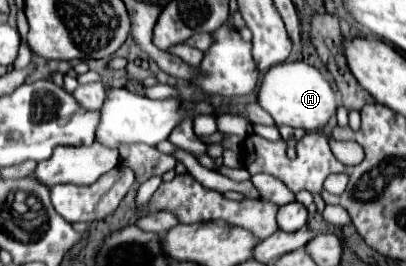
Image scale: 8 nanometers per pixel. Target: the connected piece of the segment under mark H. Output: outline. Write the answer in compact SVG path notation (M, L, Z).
M294 61L294 63L280 63L274 65L262 79L258 89L258 105L268 111L276 125L290 125L302 127L306 131L320 127L330 121L336 113L336 95L330 83L322 77L318 69L308 63Z

